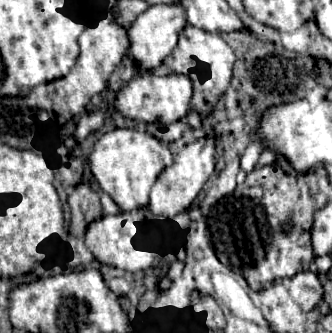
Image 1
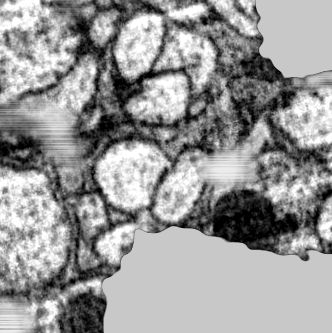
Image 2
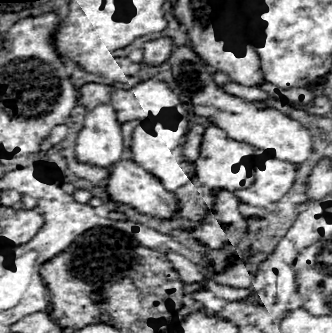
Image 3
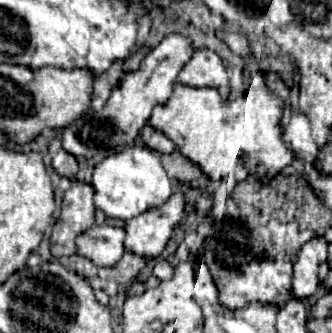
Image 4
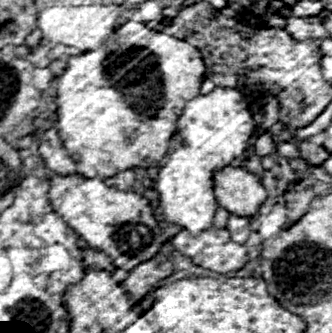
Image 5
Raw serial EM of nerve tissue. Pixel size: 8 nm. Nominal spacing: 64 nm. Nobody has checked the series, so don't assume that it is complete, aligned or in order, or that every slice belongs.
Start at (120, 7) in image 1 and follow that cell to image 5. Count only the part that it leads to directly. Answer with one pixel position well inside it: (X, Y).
(94, 258)

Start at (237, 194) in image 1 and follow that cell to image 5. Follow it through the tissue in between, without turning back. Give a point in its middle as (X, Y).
(260, 60)

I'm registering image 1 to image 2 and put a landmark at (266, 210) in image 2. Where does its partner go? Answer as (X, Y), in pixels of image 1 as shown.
(261, 219)

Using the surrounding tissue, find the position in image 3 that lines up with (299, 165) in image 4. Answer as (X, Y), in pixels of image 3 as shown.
(189, 310)

